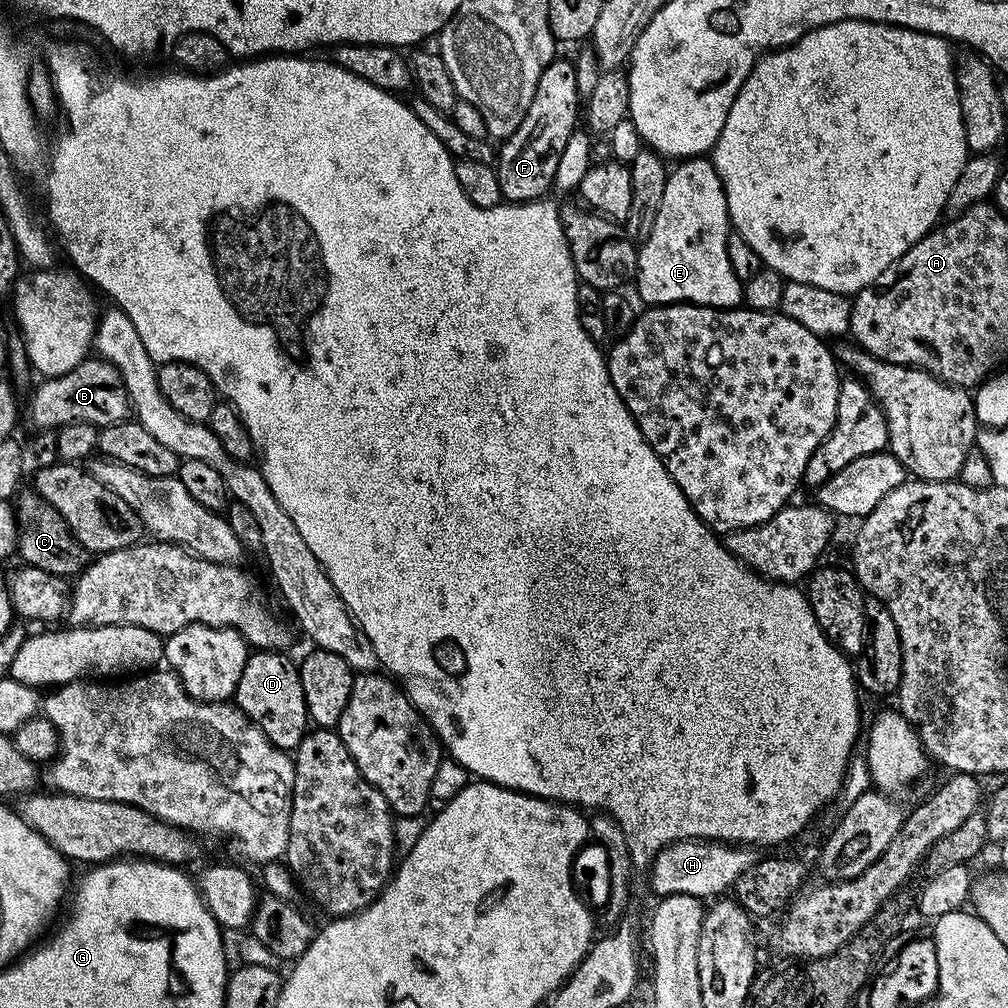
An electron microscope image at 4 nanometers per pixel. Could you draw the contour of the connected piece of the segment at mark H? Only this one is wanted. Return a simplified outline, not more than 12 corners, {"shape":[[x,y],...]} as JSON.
{"shape":[[676,840],[648,880],[657,897],[719,897],[758,859],[751,847]]}

